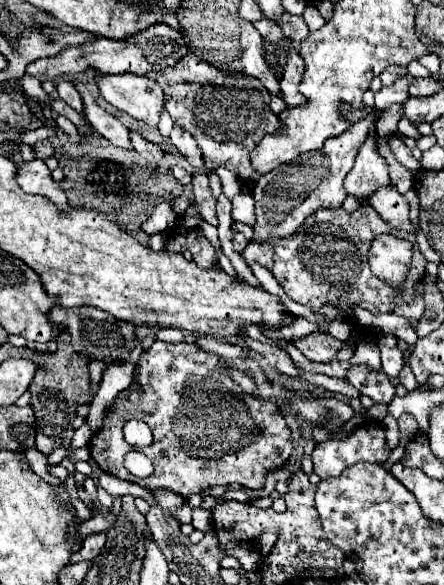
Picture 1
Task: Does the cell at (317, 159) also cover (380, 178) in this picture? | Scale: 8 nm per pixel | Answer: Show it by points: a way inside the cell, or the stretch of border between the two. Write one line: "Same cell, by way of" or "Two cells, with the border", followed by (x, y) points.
Two cells, with the border (349, 195), (345, 193), (344, 180), (354, 167), (356, 154), (366, 141), (367, 135), (374, 132)

